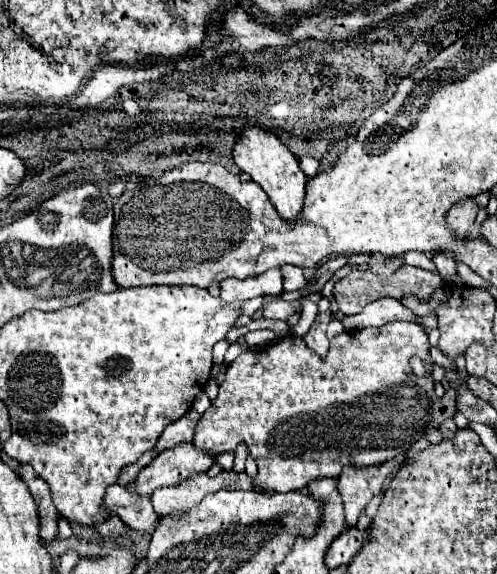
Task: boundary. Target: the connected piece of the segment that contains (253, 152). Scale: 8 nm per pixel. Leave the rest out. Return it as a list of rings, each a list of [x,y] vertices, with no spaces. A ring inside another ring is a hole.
[[[244,126],[240,138],[232,148],[232,158],[242,172],[250,174],[252,180],[260,184],[260,188],[268,194],[270,202],[274,204],[274,208],[282,218],[292,220],[300,214],[302,202],[304,202],[304,186],[308,178],[300,170],[298,158],[284,146],[284,142],[276,134],[256,126]]]

